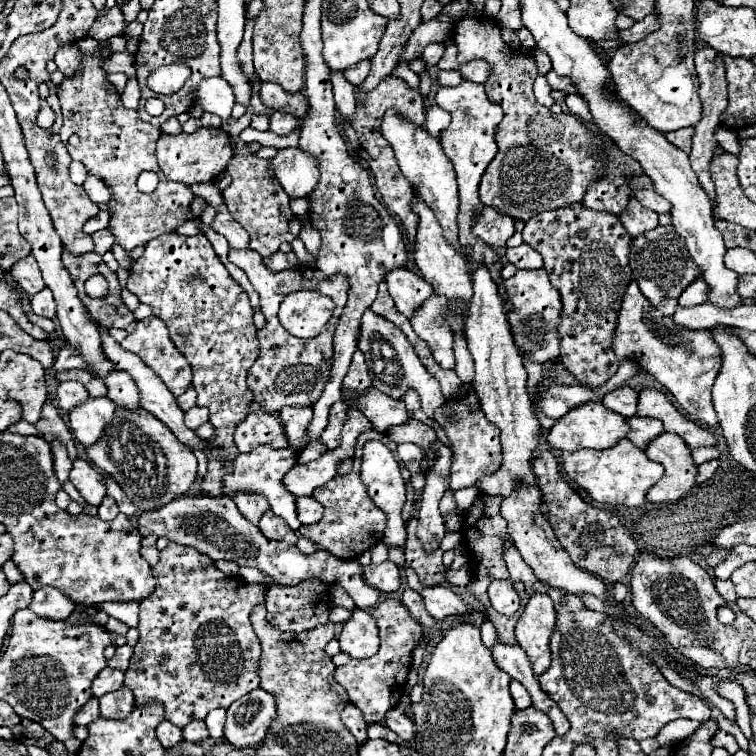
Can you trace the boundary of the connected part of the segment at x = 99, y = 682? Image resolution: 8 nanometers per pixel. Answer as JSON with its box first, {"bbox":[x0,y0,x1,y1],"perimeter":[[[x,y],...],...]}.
{"bbox":[93,667,123,697],"perimeter":[[[105,667],[95,679],[93,679],[93,695],[101,697],[105,693],[117,691],[123,685],[123,671]]]}

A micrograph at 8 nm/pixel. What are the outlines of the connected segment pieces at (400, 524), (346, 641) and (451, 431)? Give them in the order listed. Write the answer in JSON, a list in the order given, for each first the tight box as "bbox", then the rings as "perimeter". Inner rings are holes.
[{"bbox":[361,441,407,547],"perimeter":[[[369,441],[363,447],[363,467],[361,467],[361,481],[367,487],[369,497],[375,501],[375,505],[387,515],[385,523],[385,535],[383,543],[389,547],[403,547],[407,539],[406,522],[401,519],[401,509],[405,505],[405,481],[401,477],[399,465],[393,459],[391,451],[381,441]]]},{"bbox":[339,609,379,659],"perimeter":[[[355,609],[353,617],[345,623],[339,637],[341,651],[351,655],[353,659],[369,659],[379,649],[379,629],[375,619],[363,611]]]},{"bbox":[433,395,503,491],"perimeter":[[[461,395],[447,401],[447,407],[455,413],[455,419],[449,421],[443,407],[439,407],[435,413],[433,413],[433,419],[445,429],[449,441],[453,443],[453,467],[451,467],[451,483],[449,487],[453,491],[457,489],[465,489],[465,487],[473,487],[475,481],[481,477],[481,475],[493,475],[499,471],[499,465],[503,463],[503,457],[501,457],[501,443],[499,443],[499,429],[497,425],[489,423],[485,413],[481,409],[467,409],[467,405],[463,405],[463,399]]]}]

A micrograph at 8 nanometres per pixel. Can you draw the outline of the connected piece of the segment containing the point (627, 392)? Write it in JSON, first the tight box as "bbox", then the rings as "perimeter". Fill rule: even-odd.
{"bbox":[603,385,639,417],"perimeter":[[[625,385],[607,393],[603,397],[603,405],[623,417],[631,417],[631,415],[637,415],[637,399],[639,399],[639,391]]]}

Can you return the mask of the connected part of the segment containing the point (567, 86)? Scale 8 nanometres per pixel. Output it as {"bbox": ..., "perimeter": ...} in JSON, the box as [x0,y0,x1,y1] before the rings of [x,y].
{"bbox":[547,71,575,93],"perimeter":[[[549,71],[549,73],[547,73],[547,83],[549,83],[549,87],[555,89],[555,91],[563,91],[563,93],[575,91],[573,85],[571,85],[571,81],[565,79],[565,77],[559,77],[555,71]]]}

